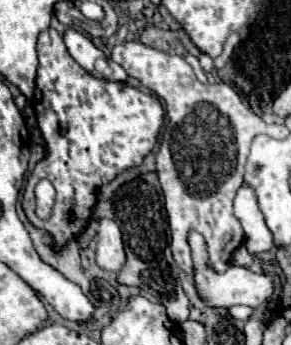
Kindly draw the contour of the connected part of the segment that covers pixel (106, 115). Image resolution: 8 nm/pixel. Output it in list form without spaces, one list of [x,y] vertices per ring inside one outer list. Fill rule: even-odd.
[[[49,28],[39,36],[37,54],[39,70],[33,108],[39,130],[45,138],[47,154],[41,162],[37,162],[27,180],[23,210],[35,228],[53,236],[53,250],[59,252],[87,228],[91,210],[97,204],[99,188],[117,178],[121,172],[143,164],[143,158],[157,142],[165,110],[153,94],[145,94],[129,84],[93,78],[71,58],[63,36],[55,28]],[[43,178],[47,178],[57,190],[57,198],[47,220],[37,218],[35,214],[35,186]]]

